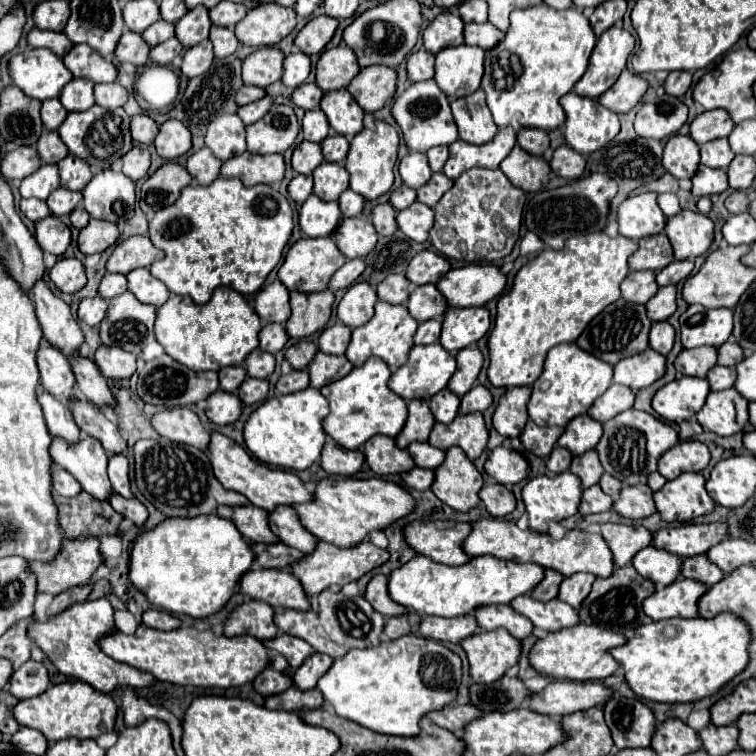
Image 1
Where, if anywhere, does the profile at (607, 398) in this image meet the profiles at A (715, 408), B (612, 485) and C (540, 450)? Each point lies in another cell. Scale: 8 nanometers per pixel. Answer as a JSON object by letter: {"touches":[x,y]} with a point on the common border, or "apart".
{"A":"apart","B":"apart","C":"apart"}

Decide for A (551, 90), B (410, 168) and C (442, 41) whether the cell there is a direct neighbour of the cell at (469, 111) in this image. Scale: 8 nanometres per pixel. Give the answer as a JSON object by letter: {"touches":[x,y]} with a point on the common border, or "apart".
{"A":{"touches":[489,108]},"B":"apart","C":"apart"}

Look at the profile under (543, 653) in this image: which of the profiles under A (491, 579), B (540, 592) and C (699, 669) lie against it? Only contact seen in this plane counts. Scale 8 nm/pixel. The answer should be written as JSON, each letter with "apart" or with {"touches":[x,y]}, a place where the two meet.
{"A":"apart","B":"apart","C":{"touches":[613,656]}}

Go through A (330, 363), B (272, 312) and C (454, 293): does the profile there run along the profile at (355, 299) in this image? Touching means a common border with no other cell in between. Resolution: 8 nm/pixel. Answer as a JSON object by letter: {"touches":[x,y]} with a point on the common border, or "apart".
{"A":"apart","B":"apart","C":"apart"}

